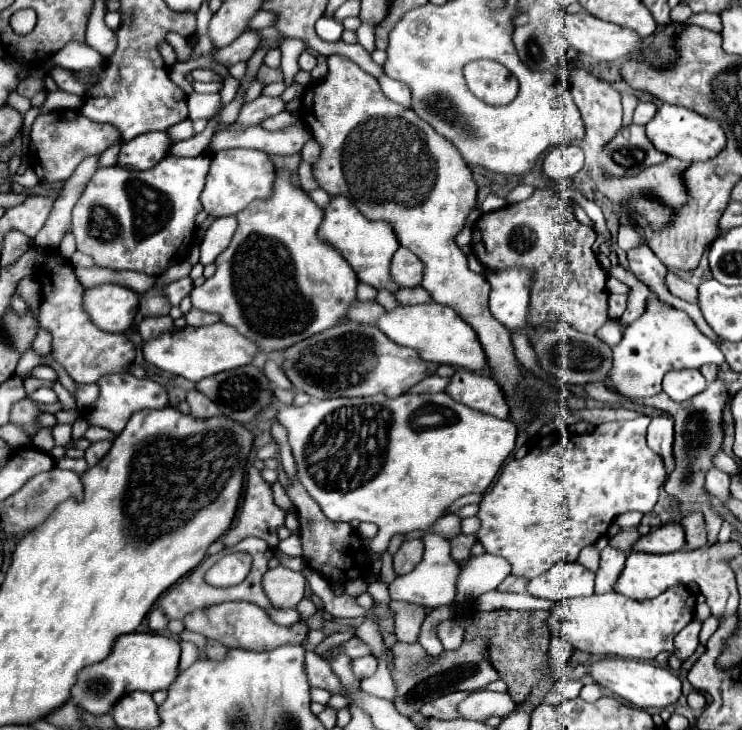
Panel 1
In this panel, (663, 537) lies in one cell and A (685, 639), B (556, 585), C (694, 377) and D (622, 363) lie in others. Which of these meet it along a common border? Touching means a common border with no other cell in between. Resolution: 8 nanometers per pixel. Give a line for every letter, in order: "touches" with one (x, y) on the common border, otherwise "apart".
A: apart
B: apart
C: apart
D: apart

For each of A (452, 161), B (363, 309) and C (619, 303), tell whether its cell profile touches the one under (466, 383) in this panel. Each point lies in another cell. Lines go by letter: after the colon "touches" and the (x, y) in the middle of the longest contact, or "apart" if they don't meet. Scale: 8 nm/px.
A: touches (497, 383)
B: apart
C: apart

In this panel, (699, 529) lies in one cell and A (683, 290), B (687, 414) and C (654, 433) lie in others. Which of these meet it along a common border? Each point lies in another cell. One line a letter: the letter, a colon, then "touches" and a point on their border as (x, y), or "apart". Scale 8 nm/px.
A: apart
B: touches (693, 512)
C: apart

